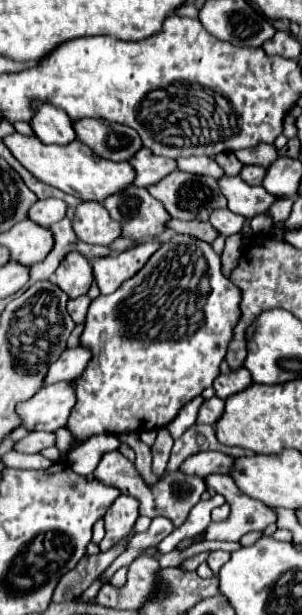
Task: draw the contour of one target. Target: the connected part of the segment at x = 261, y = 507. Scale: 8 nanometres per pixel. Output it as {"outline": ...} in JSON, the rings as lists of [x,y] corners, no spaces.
{"outline":[[[207,475],[205,483],[227,499],[231,513],[225,521],[212,521],[202,532],[204,540],[239,541],[245,533],[263,531],[267,525],[277,521],[275,509],[241,493],[241,489],[233,483],[233,479],[229,479],[229,475]]]}

